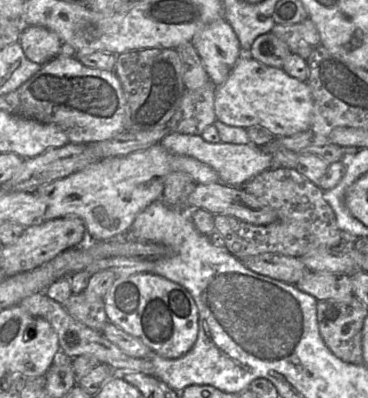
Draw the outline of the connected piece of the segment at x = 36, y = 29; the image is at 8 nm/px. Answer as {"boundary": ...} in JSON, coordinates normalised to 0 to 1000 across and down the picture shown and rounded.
{"boundary":[[[106,63],[60,65],[49,108],[71,143],[109,163],[158,141],[168,113],[149,80]]]}

